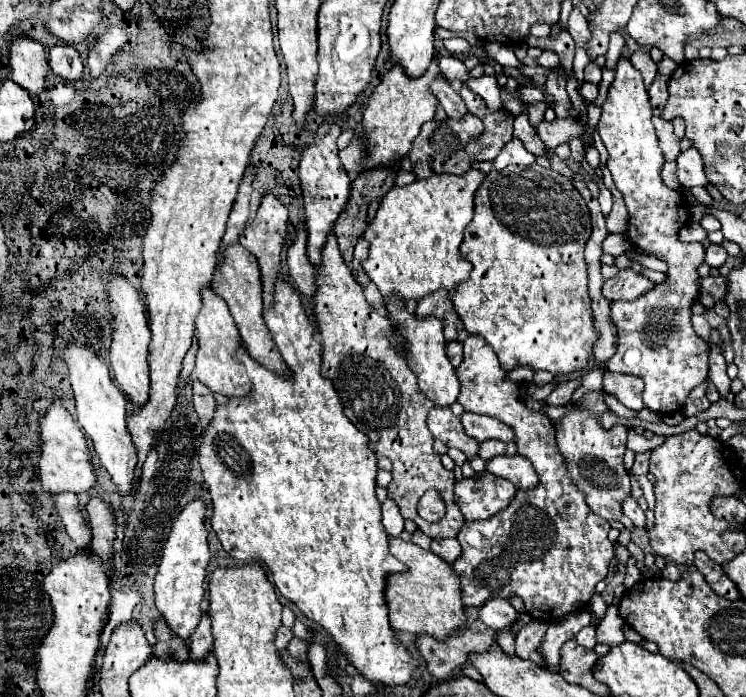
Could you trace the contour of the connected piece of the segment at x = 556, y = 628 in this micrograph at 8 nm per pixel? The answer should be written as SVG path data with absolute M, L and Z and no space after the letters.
M580 609L580 611L572 611L572 615L564 615L564 619L550 623L546 637L540 645L542 657L546 661L546 667L550 667L552 671L556 669L556 665L548 665L548 663L558 663L560 659L560 649L566 641L574 639L576 633L588 625L594 625L594 617L590 611Z

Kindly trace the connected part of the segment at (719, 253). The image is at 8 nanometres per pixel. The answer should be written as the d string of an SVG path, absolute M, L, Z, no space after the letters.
M710 243L708 249L706 249L706 257L704 257L704 259L706 259L706 263L708 263L710 267L722 267L724 261L726 261L726 257L728 257L728 253L724 251L722 245Z

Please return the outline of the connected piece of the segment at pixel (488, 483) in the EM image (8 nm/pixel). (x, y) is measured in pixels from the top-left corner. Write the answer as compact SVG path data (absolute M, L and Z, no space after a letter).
M482 473L476 479L464 479L462 483L456 483L454 501L458 503L466 521L482 521L508 507L516 491L518 489L508 479Z

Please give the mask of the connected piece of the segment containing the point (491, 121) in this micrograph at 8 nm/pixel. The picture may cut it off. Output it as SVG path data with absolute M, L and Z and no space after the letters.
M462 85L458 93L466 101L468 111L478 115L486 127L484 135L474 139L468 145L466 153L474 155L478 161L492 161L502 151L502 147L512 139L514 115L508 111L496 111L496 113L488 111L484 101L476 93L472 93L466 85Z

